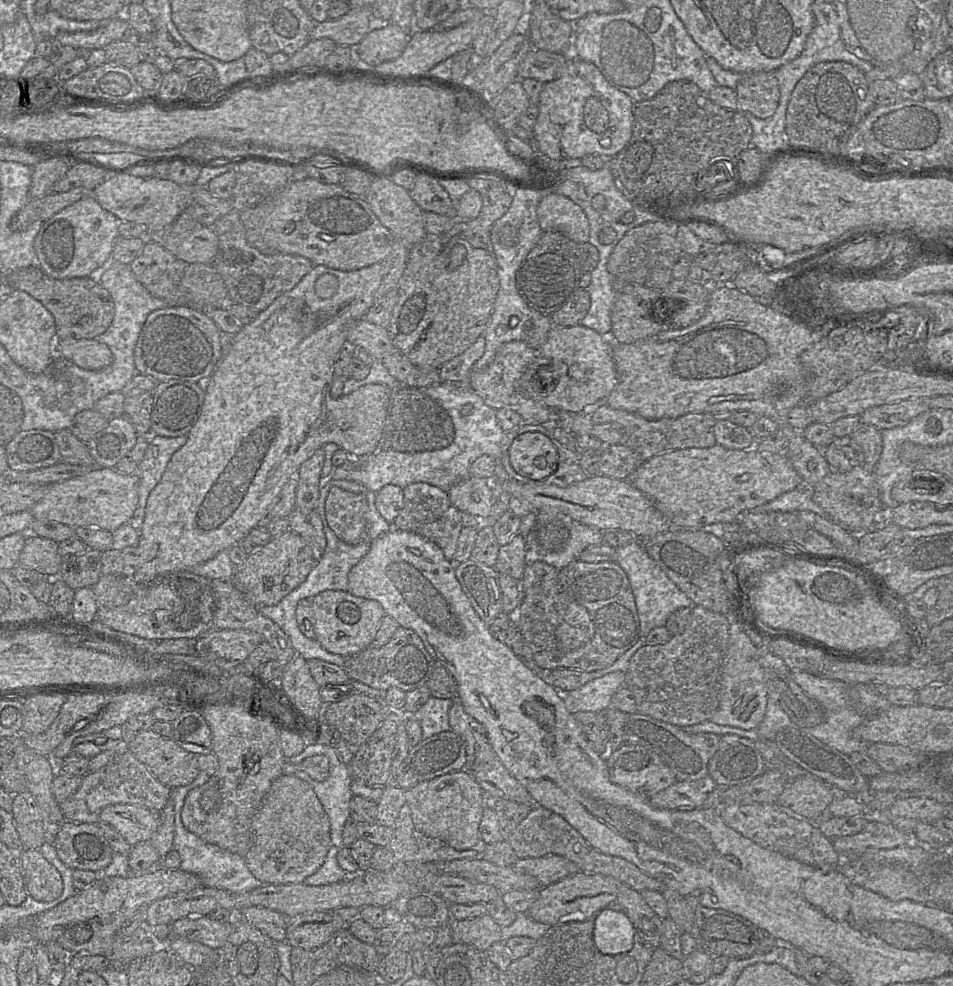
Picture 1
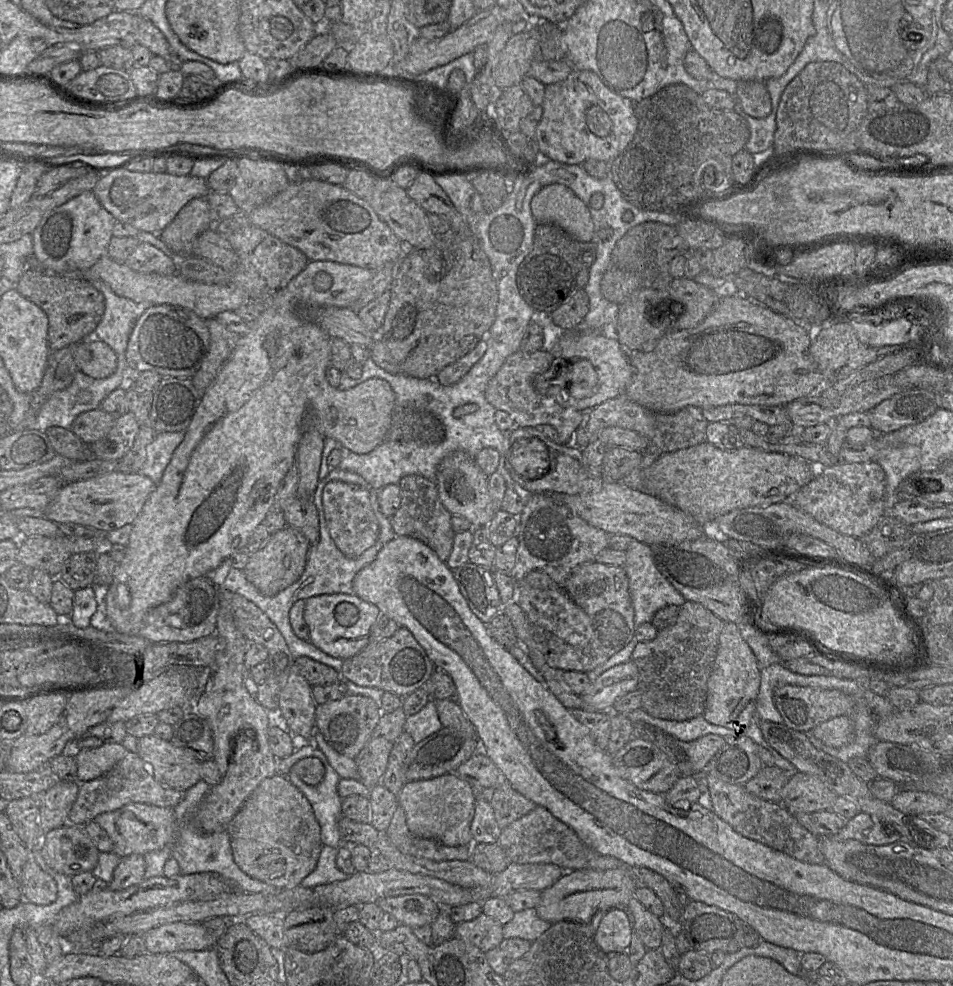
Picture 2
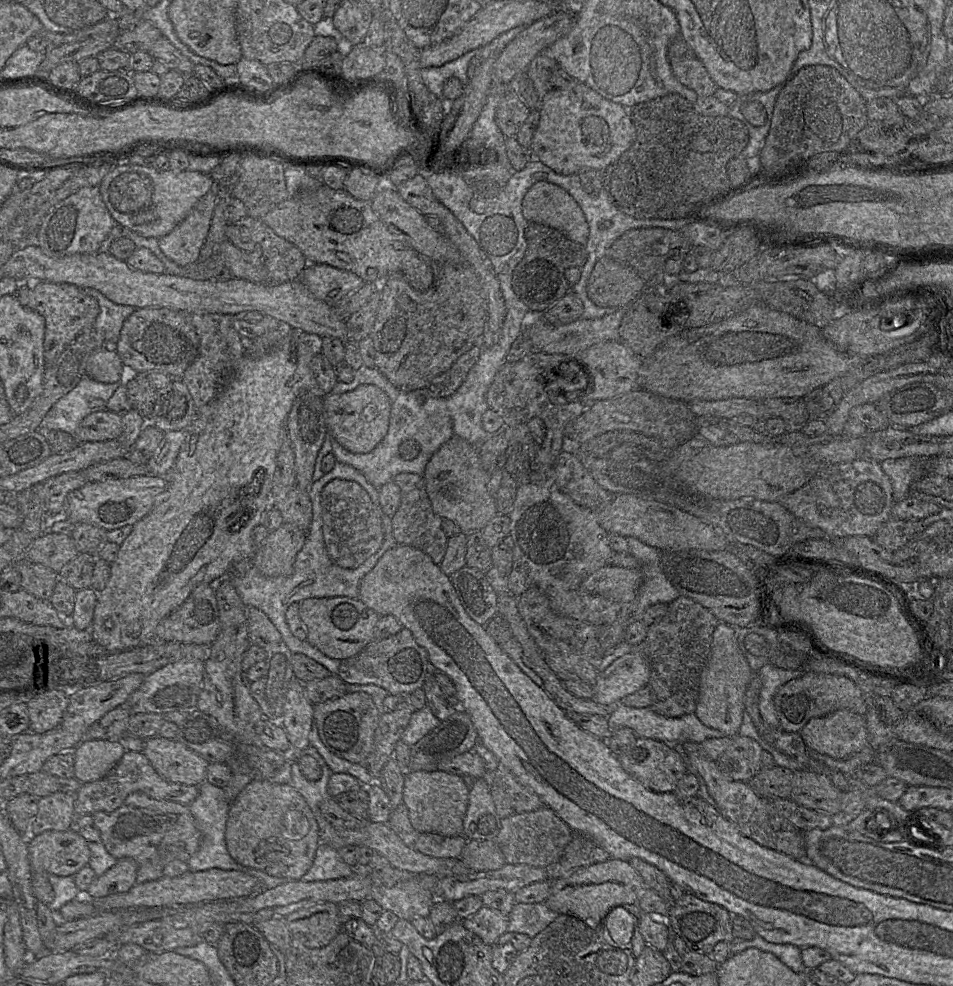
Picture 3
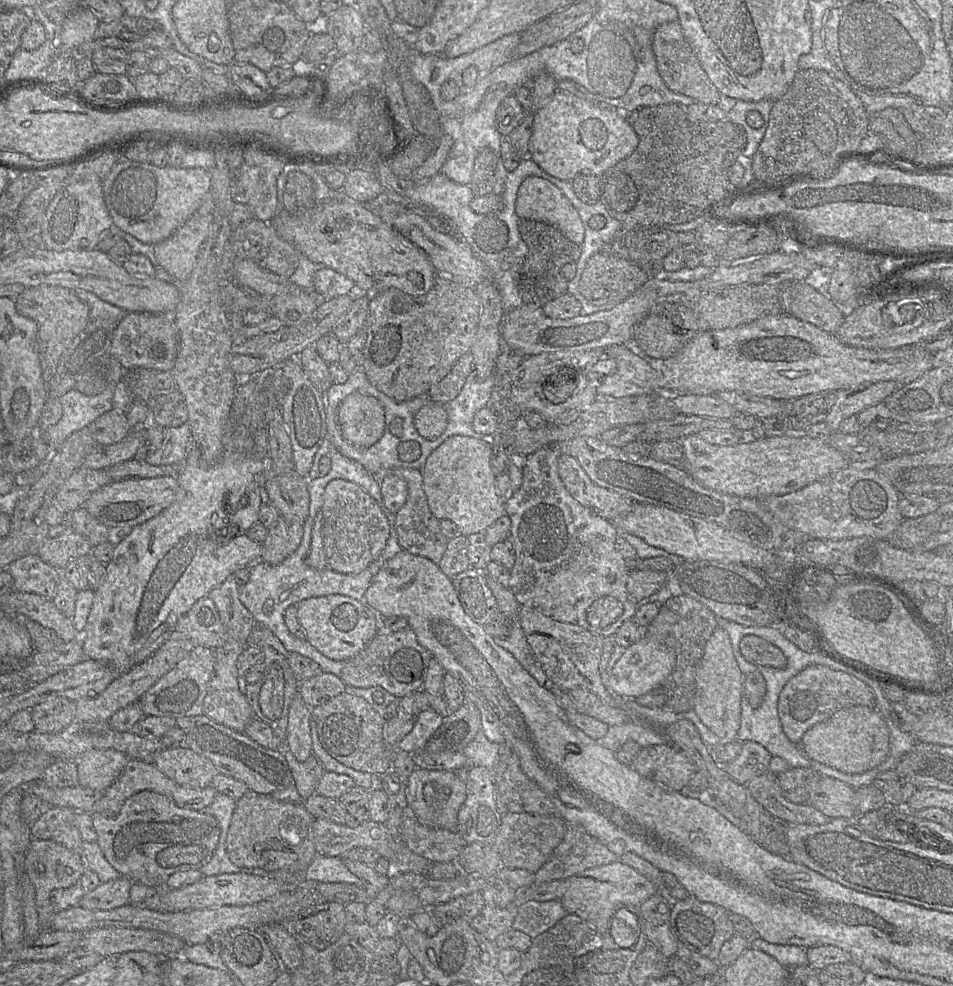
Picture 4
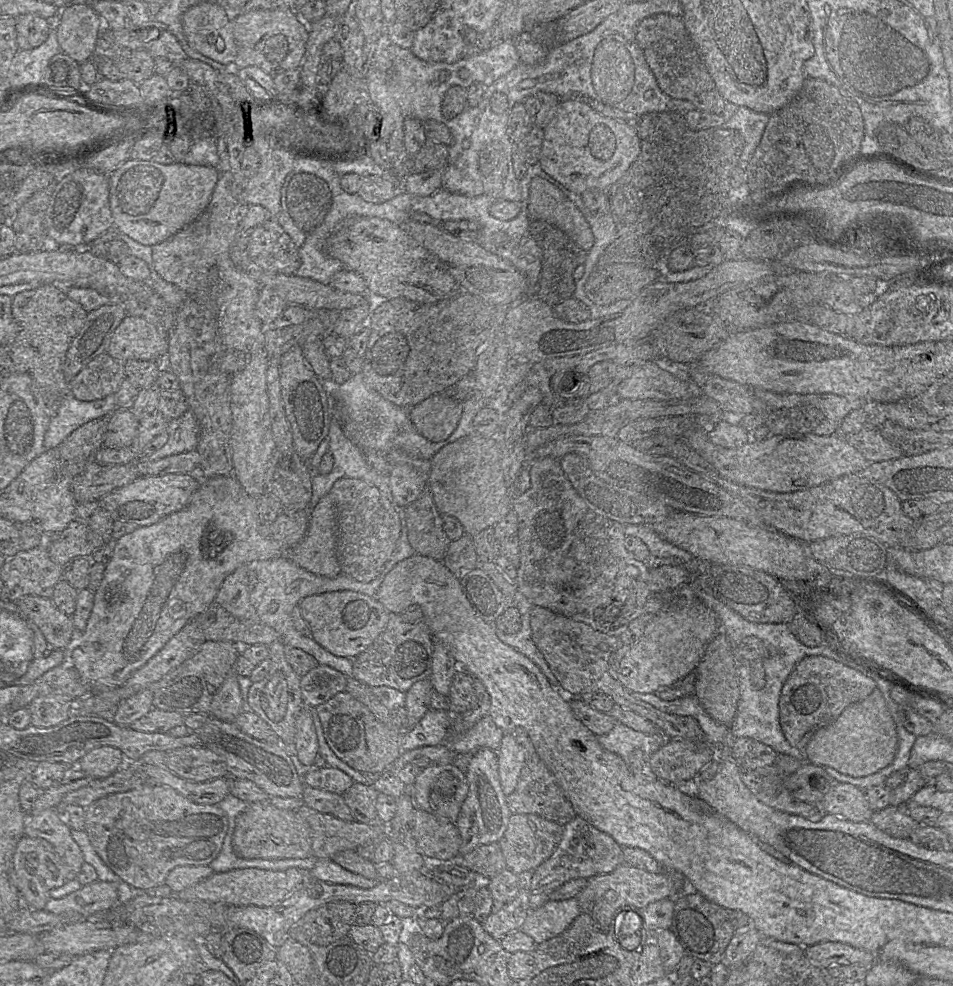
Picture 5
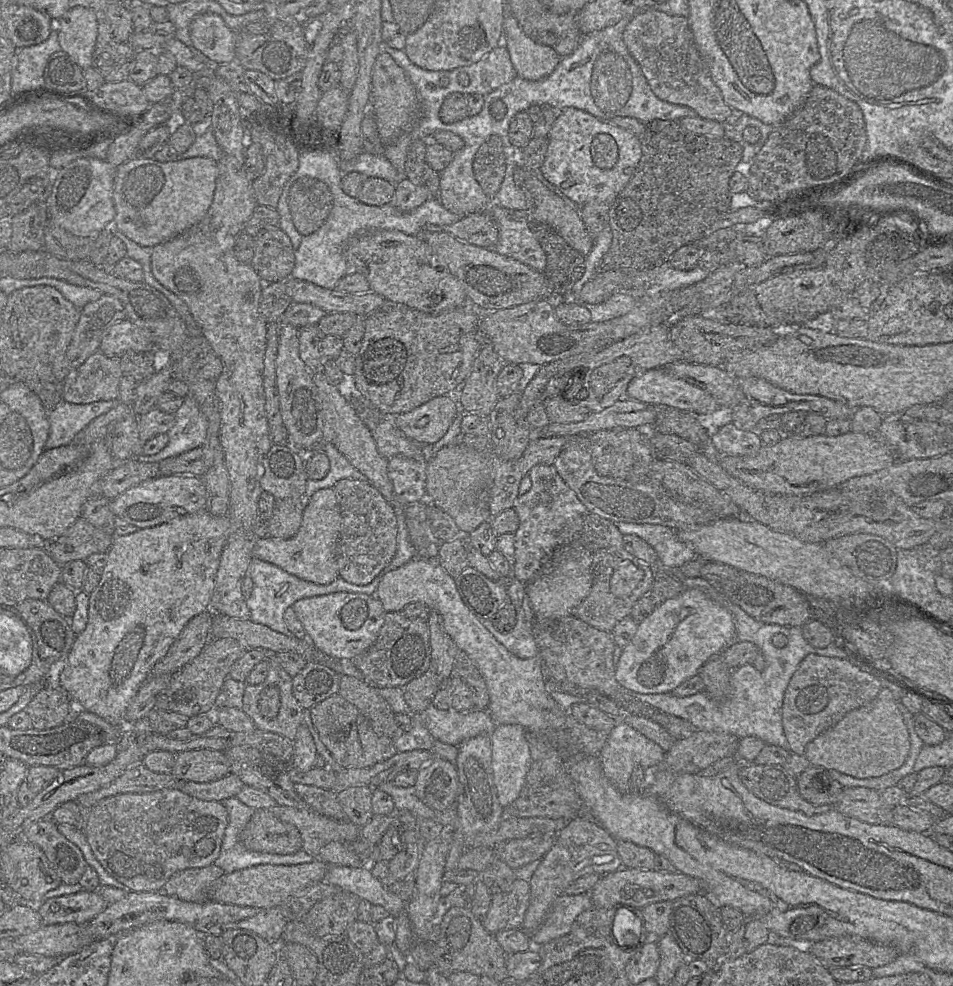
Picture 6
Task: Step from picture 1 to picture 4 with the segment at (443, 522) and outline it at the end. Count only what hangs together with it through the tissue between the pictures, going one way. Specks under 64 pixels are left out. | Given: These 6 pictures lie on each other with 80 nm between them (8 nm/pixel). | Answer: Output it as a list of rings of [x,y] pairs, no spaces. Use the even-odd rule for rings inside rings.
[[[395,468],[393,474],[402,478],[407,487],[406,501],[399,510],[390,512],[394,517],[394,531],[402,550],[420,555],[438,563],[441,559],[448,539],[440,531],[439,520],[431,513],[426,495],[422,487],[422,474],[418,469]]]

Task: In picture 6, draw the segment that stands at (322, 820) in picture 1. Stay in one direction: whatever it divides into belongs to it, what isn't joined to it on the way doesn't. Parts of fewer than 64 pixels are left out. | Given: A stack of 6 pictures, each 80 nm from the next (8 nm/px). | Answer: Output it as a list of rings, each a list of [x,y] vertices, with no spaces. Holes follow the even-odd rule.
[[[256,810],[240,833],[243,846],[255,852],[287,855],[302,850],[299,830],[280,821],[270,811]]]

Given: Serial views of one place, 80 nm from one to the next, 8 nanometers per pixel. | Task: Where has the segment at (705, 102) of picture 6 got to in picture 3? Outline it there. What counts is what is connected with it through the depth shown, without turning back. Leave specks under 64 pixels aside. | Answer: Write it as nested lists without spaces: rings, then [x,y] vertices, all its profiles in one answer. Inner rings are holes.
[[[681,35],[670,43],[668,59],[673,74],[681,84],[694,90],[698,96],[714,95],[718,85]]]

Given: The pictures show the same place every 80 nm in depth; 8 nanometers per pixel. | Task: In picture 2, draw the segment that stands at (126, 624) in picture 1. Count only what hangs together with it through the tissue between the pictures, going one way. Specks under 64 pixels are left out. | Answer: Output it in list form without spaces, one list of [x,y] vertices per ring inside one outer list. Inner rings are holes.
[[[207,575],[181,585],[173,598],[153,609],[144,618],[138,635],[153,643],[191,642],[216,632],[219,611],[219,587]]]

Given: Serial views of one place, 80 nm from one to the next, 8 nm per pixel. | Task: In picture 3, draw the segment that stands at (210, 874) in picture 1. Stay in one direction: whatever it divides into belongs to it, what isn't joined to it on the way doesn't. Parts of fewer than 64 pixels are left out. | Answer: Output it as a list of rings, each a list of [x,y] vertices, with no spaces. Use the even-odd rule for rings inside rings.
[[[203,781],[199,786],[199,793],[196,799],[188,806],[196,825],[201,833],[201,842],[198,850],[187,860],[190,871],[204,871],[213,868],[222,870],[240,871],[258,879],[263,889],[275,889],[288,882],[285,878],[278,878],[267,873],[242,866],[237,863],[229,854],[225,842],[226,822],[231,803],[227,800],[224,789],[218,788],[208,781]]]

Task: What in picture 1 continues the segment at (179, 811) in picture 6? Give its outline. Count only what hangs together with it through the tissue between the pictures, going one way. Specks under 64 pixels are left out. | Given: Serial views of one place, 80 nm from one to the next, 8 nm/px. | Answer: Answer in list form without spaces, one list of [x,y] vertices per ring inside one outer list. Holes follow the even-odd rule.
[[[113,804],[102,809],[99,820],[112,826],[131,846],[148,841],[159,825],[159,812],[138,804]]]

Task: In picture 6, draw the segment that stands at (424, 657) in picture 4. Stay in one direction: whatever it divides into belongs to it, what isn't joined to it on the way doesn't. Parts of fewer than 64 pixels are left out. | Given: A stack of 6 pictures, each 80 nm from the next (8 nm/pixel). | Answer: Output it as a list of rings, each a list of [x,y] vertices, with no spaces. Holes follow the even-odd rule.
[[[402,612],[385,613],[384,624],[381,627],[376,641],[364,653],[358,655],[353,663],[361,671],[364,680],[377,688],[401,687],[411,680],[420,677],[430,668],[431,646],[429,627],[425,617],[407,618]]]

